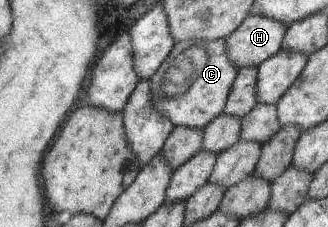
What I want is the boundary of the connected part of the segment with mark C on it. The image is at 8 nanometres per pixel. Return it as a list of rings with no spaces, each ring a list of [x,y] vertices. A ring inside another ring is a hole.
[[[225,39],[190,40],[176,42],[171,54],[158,68],[156,74],[150,78],[151,96],[154,106],[168,117],[174,126],[182,125],[190,128],[204,128],[213,118],[216,118],[225,110],[229,95],[232,92],[233,84],[237,80],[240,70],[234,67],[227,54]]]

